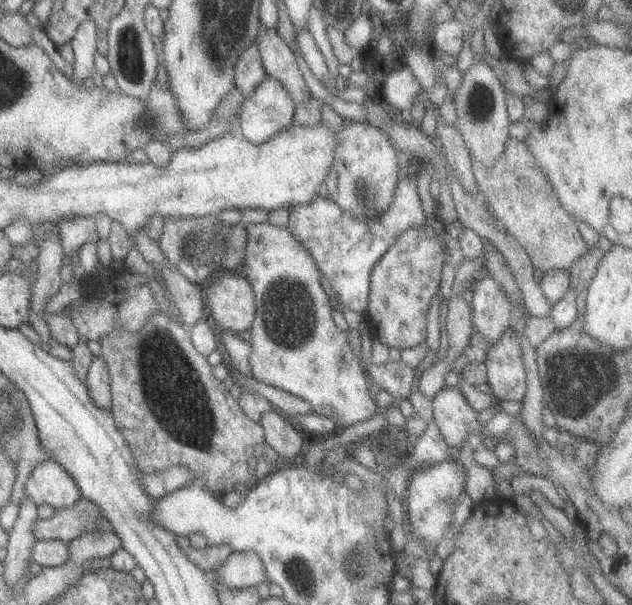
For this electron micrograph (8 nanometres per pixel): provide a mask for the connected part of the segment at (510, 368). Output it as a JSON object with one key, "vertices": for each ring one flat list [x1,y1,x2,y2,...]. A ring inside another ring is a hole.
{"vertices":[[508,329,485,353,487,386,497,402,521,403,526,391,526,376,520,346,514,332]]}

